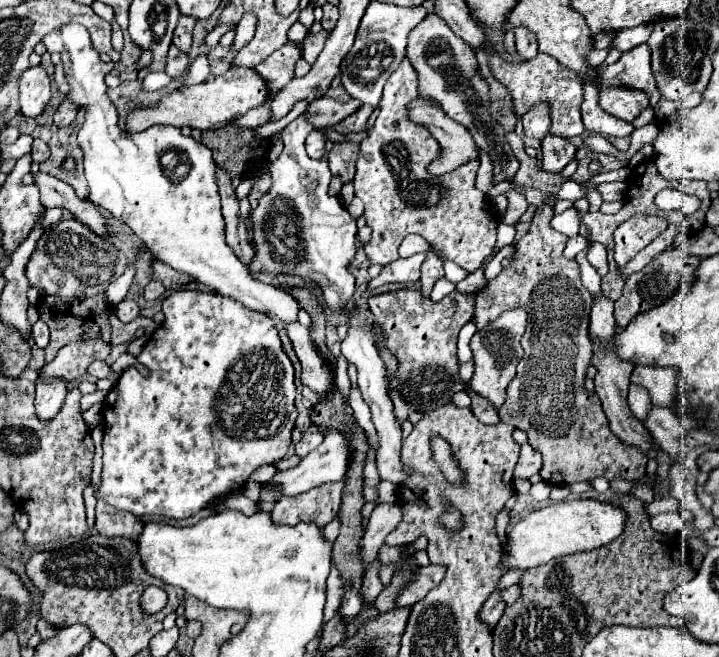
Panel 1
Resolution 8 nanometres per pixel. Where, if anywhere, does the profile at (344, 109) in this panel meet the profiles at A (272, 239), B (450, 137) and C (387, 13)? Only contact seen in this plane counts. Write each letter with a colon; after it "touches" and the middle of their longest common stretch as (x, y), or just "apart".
A: touches (309, 120)
B: apart
C: touches (357, 98)

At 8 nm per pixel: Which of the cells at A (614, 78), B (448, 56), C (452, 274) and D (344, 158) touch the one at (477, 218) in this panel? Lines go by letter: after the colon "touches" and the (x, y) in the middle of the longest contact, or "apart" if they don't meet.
A: apart
B: touches (415, 72)
C: touches (456, 264)
D: touches (356, 162)

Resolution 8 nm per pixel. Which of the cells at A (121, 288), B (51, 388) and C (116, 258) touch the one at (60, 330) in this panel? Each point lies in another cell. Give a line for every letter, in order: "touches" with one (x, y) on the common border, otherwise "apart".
A: touches (107, 301)
B: apart
C: touches (71, 298)

